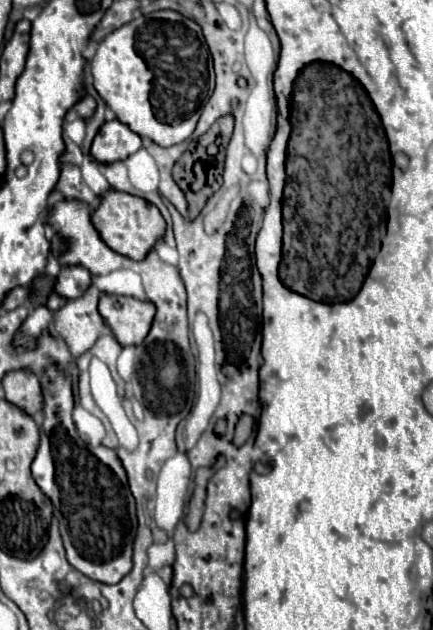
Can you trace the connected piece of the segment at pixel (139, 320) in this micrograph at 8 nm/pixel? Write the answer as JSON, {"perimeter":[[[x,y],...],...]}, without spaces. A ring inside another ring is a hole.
{"perimeter":[[[105,293],[99,301],[99,313],[111,327],[117,341],[127,347],[143,343],[153,325],[155,305],[151,301],[139,301],[135,297]]]}

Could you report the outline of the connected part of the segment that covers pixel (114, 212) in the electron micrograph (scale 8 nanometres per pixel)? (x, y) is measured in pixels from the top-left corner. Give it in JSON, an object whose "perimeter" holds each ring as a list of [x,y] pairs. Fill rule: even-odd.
{"perimeter":[[[107,191],[103,195],[103,201],[99,205],[99,209],[95,209],[93,213],[93,225],[97,227],[101,239],[117,253],[141,261],[145,259],[145,255],[153,249],[153,245],[163,239],[165,235],[165,219],[161,215],[161,211],[149,203],[143,197],[135,197],[129,193],[121,193],[121,191]]]}

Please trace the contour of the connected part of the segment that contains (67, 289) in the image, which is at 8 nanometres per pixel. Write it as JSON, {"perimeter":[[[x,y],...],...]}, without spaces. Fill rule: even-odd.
{"perimeter":[[[67,265],[57,275],[55,291],[67,299],[81,297],[91,285],[91,273],[81,265]]]}

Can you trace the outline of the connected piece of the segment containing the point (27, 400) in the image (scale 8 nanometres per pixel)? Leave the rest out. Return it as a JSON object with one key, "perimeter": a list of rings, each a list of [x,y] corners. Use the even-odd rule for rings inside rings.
{"perimeter":[[[11,371],[3,379],[5,399],[23,413],[35,417],[41,413],[41,385],[29,371]]]}

